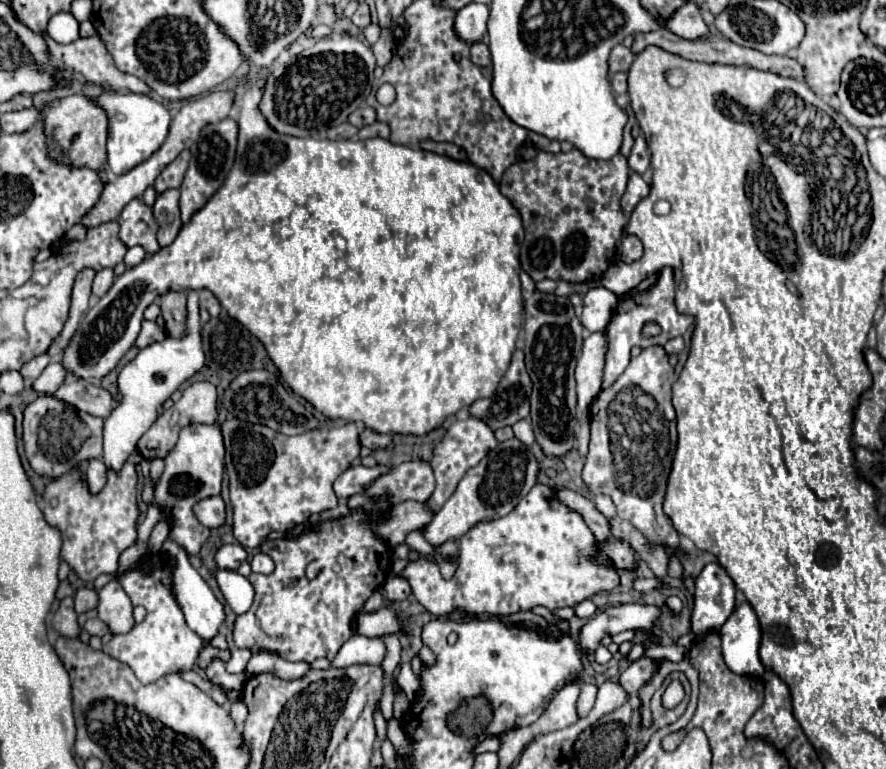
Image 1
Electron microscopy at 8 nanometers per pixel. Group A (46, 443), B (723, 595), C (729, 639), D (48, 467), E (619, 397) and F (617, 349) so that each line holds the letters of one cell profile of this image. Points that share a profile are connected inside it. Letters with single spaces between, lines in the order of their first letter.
A D
B
C
E
F

